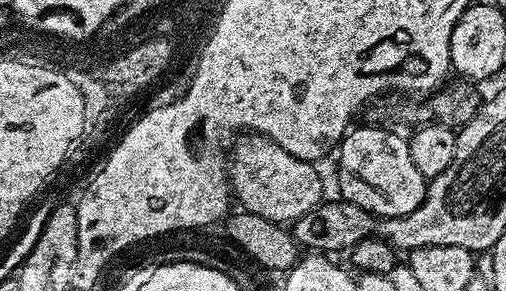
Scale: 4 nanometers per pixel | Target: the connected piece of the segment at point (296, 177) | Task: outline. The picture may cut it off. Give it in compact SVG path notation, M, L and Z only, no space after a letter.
M238 136L231 146L227 164L232 196L241 200L240 208L244 212L263 215L263 219L278 223L295 222L320 205L326 196L318 166L291 155L291 151L283 151L283 147L270 137Z

